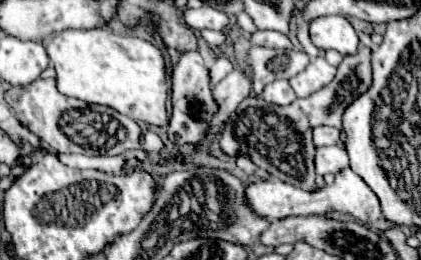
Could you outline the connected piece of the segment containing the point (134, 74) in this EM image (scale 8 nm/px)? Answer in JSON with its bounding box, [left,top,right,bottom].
[47,28,167,126]

